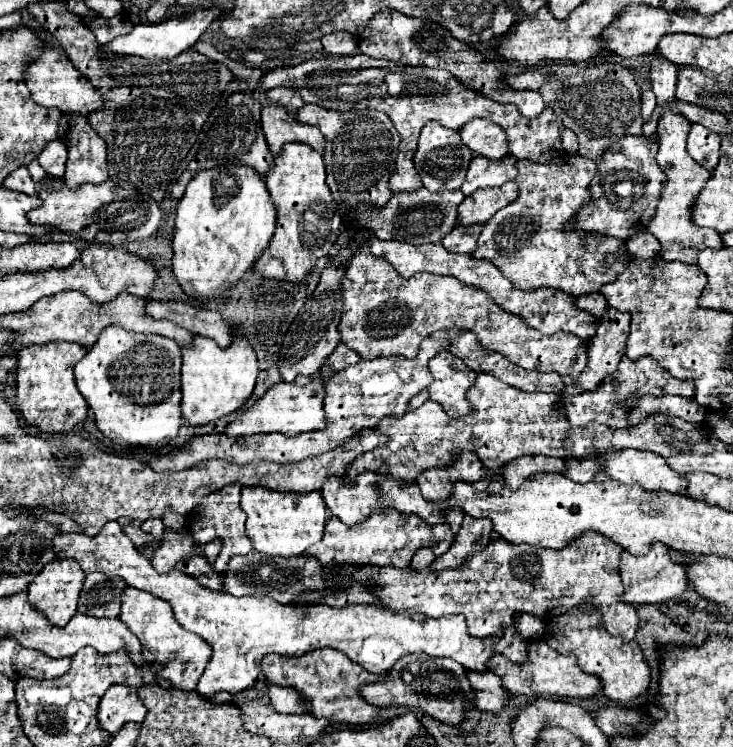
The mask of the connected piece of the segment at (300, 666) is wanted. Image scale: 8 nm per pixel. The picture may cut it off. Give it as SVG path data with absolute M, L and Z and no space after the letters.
M316 649L314 653L306 653L302 657L266 655L262 659L262 675L272 685L294 687L298 695L308 703L308 711L314 717L322 717L332 723L348 723L348 725L366 725L374 721L374 717L378 715L378 707L366 703L358 691L362 685L386 677L386 673L378 677L366 673L366 669L362 669L358 663L350 661L344 653L338 653L336 649Z

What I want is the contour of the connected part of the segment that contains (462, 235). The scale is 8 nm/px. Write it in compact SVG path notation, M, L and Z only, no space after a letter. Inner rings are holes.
M458 225L450 235L444 237L442 245L446 251L452 253L472 253L476 249L478 235L482 231L482 225Z

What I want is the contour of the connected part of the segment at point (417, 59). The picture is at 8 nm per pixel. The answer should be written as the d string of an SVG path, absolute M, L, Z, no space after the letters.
M378 13L374 21L364 29L364 33L358 37L358 47L362 49L364 55L376 57L376 59L388 59L388 61L400 61L404 65L412 67L440 67L450 71L462 85L490 97L492 101L498 103L512 103L520 105L520 113L524 117L538 117L544 109L544 101L540 93L534 91L516 91L510 89L508 85L502 85L500 81L500 71L496 69L496 63L484 61L478 51L470 49L462 41L454 41L446 29L440 25L434 25L432 21L426 21L422 25L422 19L414 17L402 17L402 13Z

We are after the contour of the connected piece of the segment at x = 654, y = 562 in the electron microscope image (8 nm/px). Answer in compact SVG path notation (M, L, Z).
M652 543L650 551L642 557L636 557L628 551L622 551L618 573L622 577L624 593L622 593L620 601L624 601L628 605L646 605L646 603L656 605L656 603L664 603L672 597L678 597L686 591L686 587L688 587L686 569L682 563L670 561L670 557L666 557L668 551L670 551L670 547L666 547L662 543Z

